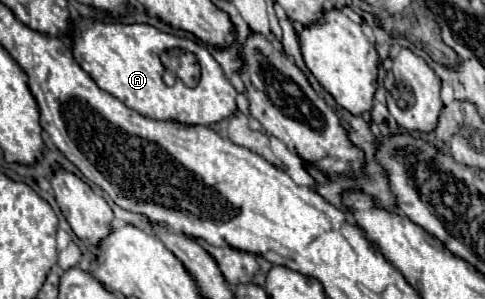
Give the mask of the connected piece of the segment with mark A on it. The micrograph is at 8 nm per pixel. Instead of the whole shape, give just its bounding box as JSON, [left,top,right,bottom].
[69,18,237,124]

